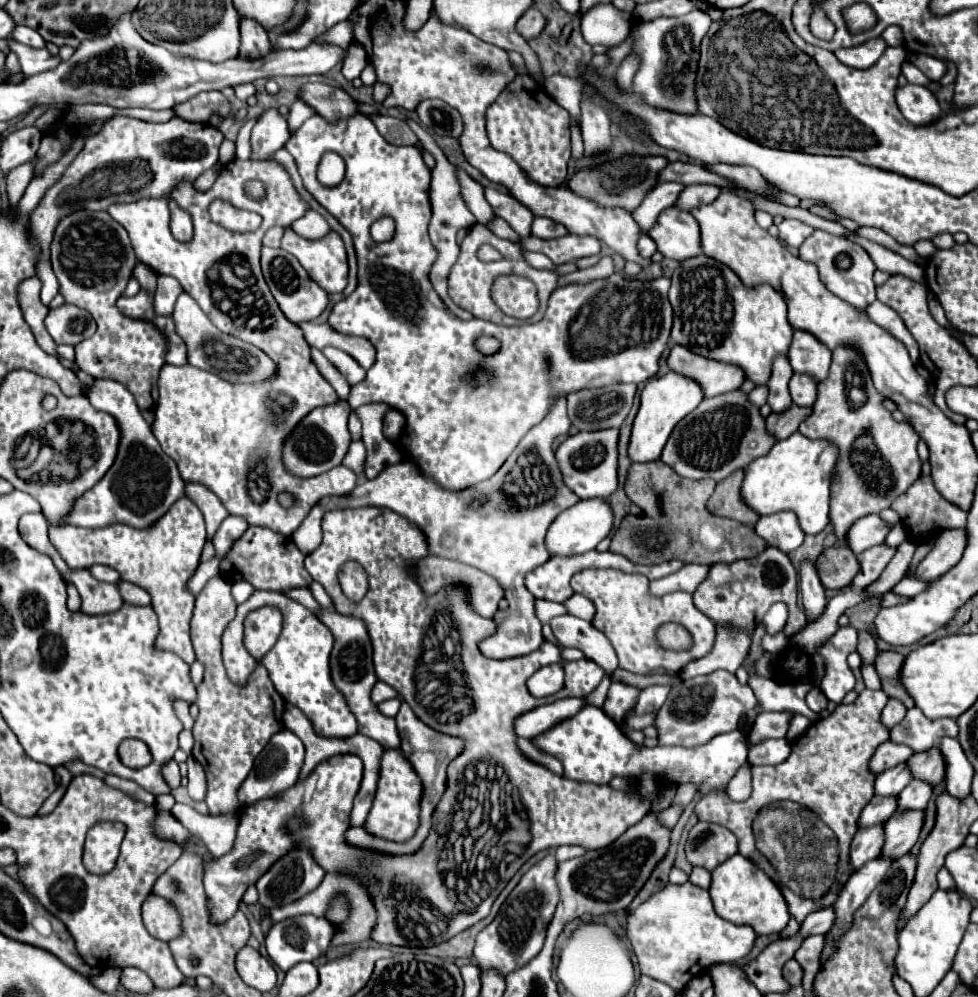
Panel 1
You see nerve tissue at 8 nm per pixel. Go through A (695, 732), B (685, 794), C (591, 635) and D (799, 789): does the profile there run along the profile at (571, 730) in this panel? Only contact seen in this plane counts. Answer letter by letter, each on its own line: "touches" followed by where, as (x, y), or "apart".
A: touches (697, 745)
B: touches (689, 783)
C: touches (593, 705)
D: touches (712, 793)

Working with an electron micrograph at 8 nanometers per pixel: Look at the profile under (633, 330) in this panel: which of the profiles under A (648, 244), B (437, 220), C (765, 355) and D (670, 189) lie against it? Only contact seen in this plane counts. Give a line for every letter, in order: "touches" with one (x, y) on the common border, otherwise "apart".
A: apart
B: touches (436, 258)
C: touches (671, 307)
D: apart

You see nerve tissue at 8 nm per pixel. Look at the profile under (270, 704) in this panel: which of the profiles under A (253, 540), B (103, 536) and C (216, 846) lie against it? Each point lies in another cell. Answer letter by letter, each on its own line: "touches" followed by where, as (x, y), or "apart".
A: touches (225, 579)
B: touches (189, 629)
C: touches (224, 813)

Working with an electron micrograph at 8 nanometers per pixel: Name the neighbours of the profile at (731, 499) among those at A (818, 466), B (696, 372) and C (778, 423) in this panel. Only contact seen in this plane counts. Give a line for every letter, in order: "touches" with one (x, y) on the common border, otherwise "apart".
A: touches (742, 500)
B: apart
C: apart

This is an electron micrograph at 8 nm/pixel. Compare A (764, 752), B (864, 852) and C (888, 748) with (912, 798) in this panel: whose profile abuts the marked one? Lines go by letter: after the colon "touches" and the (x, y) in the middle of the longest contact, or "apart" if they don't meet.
A: apart
B: apart
C: apart

